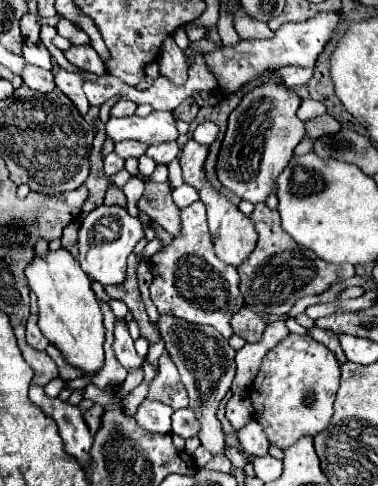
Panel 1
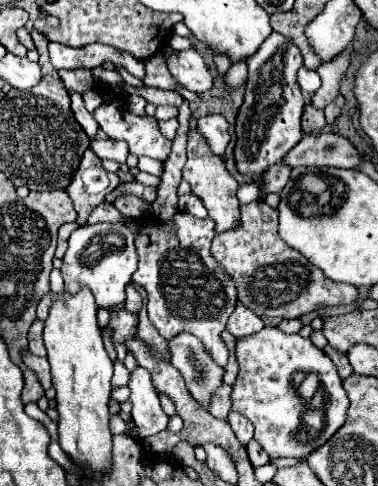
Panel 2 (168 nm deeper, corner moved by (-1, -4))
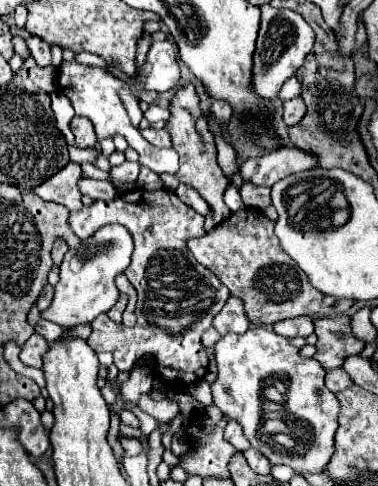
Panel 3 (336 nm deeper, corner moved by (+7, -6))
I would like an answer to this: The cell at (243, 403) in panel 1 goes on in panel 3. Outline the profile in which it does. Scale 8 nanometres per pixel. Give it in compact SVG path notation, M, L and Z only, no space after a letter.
M228 419L226 427L224 427L224 439L228 443L232 443L238 451L246 451L250 447L248 439L244 439L244 433L240 431L240 423L236 423L234 419Z

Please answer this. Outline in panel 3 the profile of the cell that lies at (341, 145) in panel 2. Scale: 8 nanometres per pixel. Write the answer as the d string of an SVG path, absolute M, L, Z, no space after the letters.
M286 145L262 157L248 159L240 167L240 175L244 181L252 181L254 185L272 187L276 181L288 177L290 173L306 171L312 167L318 167L316 155L308 155L306 151L300 151L294 145Z

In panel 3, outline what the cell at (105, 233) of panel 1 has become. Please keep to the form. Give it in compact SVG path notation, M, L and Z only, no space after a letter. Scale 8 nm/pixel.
M106 225L84 239L76 251L70 249L60 265L60 281L54 287L54 301L42 317L60 327L74 327L80 323L92 323L100 313L108 313L120 297L114 277L124 273L130 265L132 249L132 237L122 225Z

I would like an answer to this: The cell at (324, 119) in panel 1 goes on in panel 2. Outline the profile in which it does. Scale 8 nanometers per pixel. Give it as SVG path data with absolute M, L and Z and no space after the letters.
M306 105L304 113L302 113L302 131L304 133L314 133L314 131L318 131L322 127L326 127L324 111L316 109L314 105Z

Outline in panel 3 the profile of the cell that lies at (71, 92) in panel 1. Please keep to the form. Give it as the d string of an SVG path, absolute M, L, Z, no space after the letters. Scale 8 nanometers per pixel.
M74 117L70 121L70 129L72 129L72 133L74 133L74 137L76 137L76 141L82 149L96 145L96 133L94 133L94 127L92 127L90 119Z

